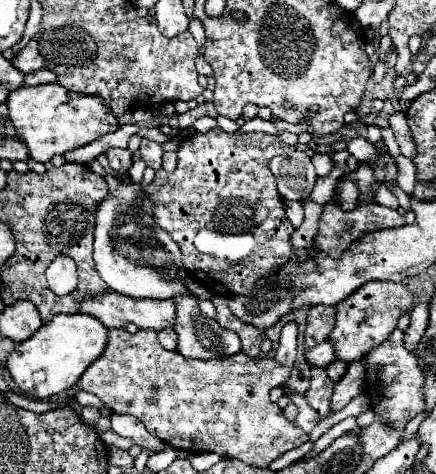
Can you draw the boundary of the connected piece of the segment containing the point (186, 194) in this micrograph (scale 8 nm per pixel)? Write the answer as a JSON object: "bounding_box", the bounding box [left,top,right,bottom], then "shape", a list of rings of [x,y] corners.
{"bounding_box":[147,127,295,295],"shape":[[[219,127],[207,131],[207,133],[195,133],[191,135],[189,139],[185,139],[177,151],[177,157],[181,157],[181,169],[175,169],[173,173],[167,173],[165,171],[165,185],[161,185],[161,177],[155,177],[153,183],[147,187],[147,195],[149,199],[153,201],[155,205],[155,211],[153,211],[153,217],[155,217],[155,223],[165,229],[173,241],[181,247],[183,251],[183,263],[185,263],[185,269],[197,277],[211,293],[219,293],[219,295],[229,295],[229,293],[237,293],[237,295],[245,295],[249,293],[249,289],[261,279],[261,277],[269,277],[273,273],[277,273],[281,269],[281,265],[285,265],[291,257],[293,257],[293,245],[291,245],[291,235],[295,231],[295,227],[291,225],[291,221],[287,219],[285,215],[285,203],[283,199],[279,197],[277,193],[277,187],[275,187],[275,181],[273,181],[273,173],[269,169],[269,161],[271,157],[275,155],[283,155],[287,151],[291,151],[295,147],[289,147],[285,145],[279,137],[275,135],[267,135],[267,133],[225,133],[221,131]]]}

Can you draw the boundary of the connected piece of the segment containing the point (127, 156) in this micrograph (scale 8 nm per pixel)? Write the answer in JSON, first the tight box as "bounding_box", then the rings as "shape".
{"bounding_box":[105,147,131,173],"shape":[[[111,147],[111,149],[105,151],[105,157],[107,157],[109,165],[119,173],[127,173],[129,167],[131,167],[131,153],[127,149]]]}

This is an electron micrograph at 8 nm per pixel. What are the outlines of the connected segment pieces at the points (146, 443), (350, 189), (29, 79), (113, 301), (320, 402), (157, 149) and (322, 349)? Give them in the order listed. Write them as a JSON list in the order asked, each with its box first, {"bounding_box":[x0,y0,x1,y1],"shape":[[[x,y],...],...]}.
[{"bounding_box":[111,413,165,451],"shape":[[[113,413],[111,415],[111,429],[121,437],[131,439],[141,449],[151,449],[151,451],[163,451],[165,449],[165,441],[161,441],[159,437],[153,437],[145,429],[145,425],[141,425],[141,421],[137,421],[137,417]]]},{"bounding_box":[337,177,359,209],"shape":[[[345,177],[343,181],[345,181],[345,183],[341,183],[341,189],[337,191],[337,197],[339,197],[343,209],[353,209],[355,203],[357,203],[359,191],[357,191],[357,187],[355,187],[347,177]]]},{"bounding_box":[25,71,57,85],"shape":[[[35,71],[25,75],[25,85],[45,85],[45,83],[57,83],[57,77],[49,71]]]},{"bounding_box":[81,291,177,331],"shape":[[[111,291],[107,295],[85,299],[81,303],[81,313],[99,319],[107,329],[119,329],[125,323],[135,323],[139,329],[161,331],[165,327],[173,327],[177,309],[173,299],[133,299]]]},{"bounding_box":[305,367,333,419],"shape":[[[311,367],[311,387],[305,393],[307,403],[317,411],[319,419],[327,419],[333,415],[331,411],[331,395],[333,395],[333,381],[327,377],[325,369]]]},{"bounding_box":[141,139,163,169],"shape":[[[143,139],[141,141],[141,159],[153,167],[153,169],[161,169],[161,157],[163,157],[163,149],[159,143],[155,141],[149,141],[149,139]]]},{"bounding_box":[305,341,335,367],"shape":[[[323,341],[321,345],[307,349],[305,351],[305,359],[309,365],[317,365],[317,367],[327,367],[329,363],[333,363],[335,353],[333,353],[333,341]]]}]

